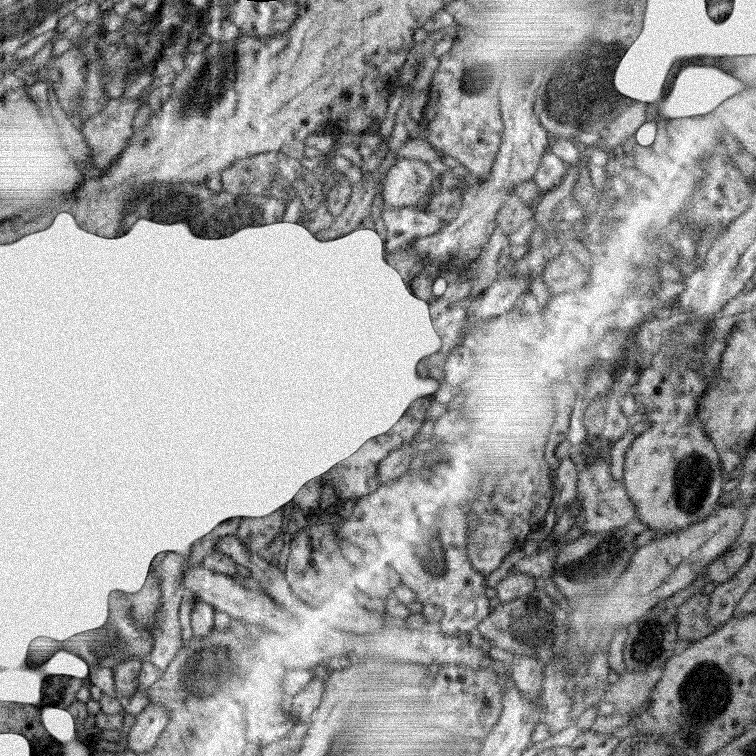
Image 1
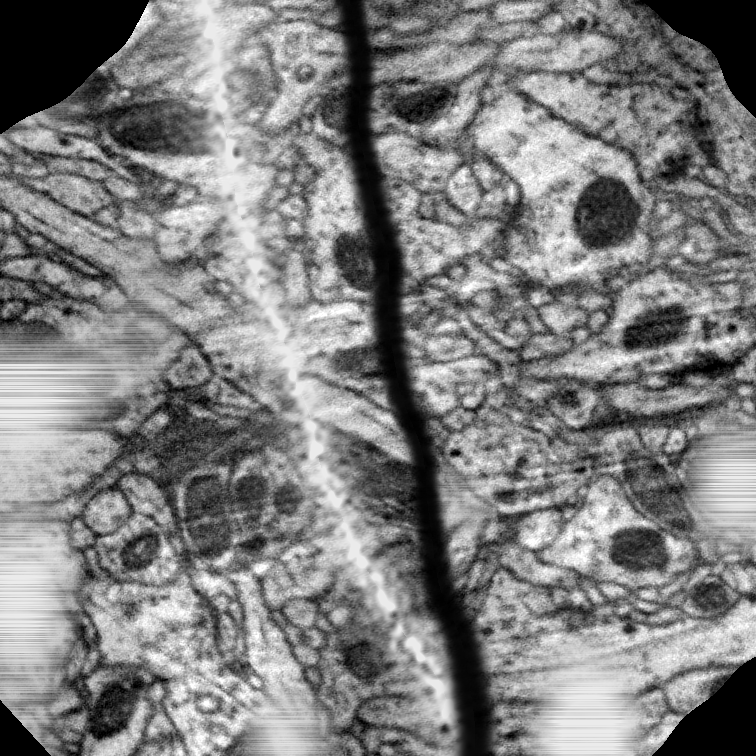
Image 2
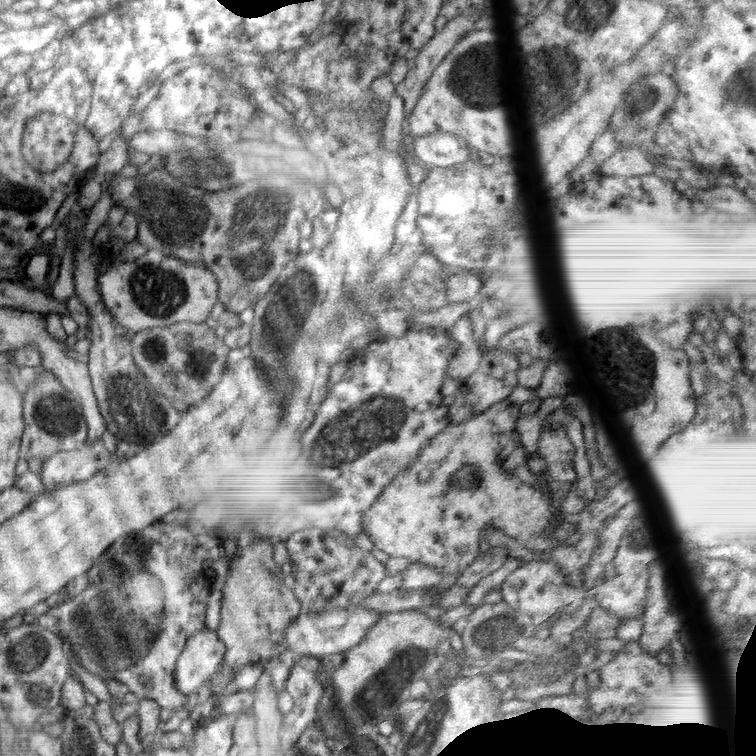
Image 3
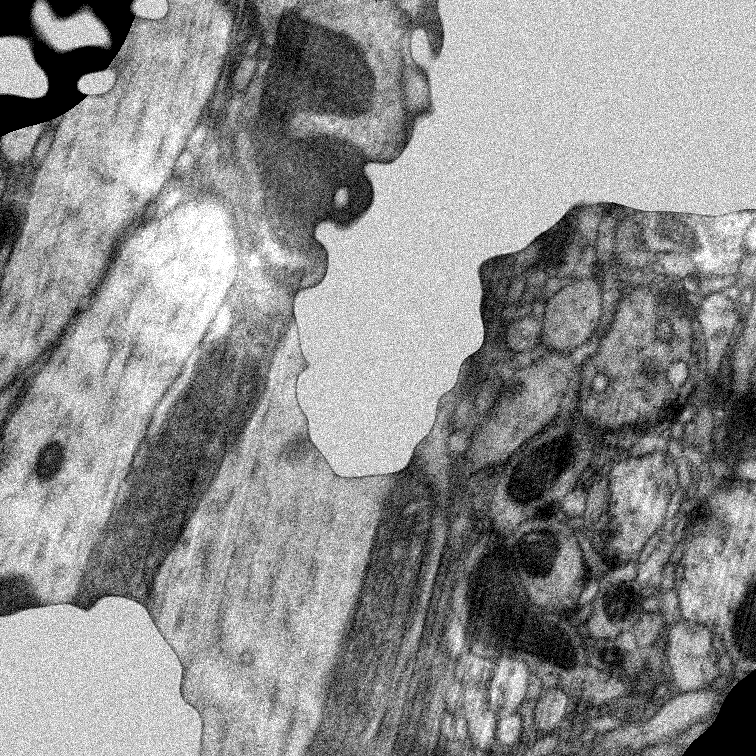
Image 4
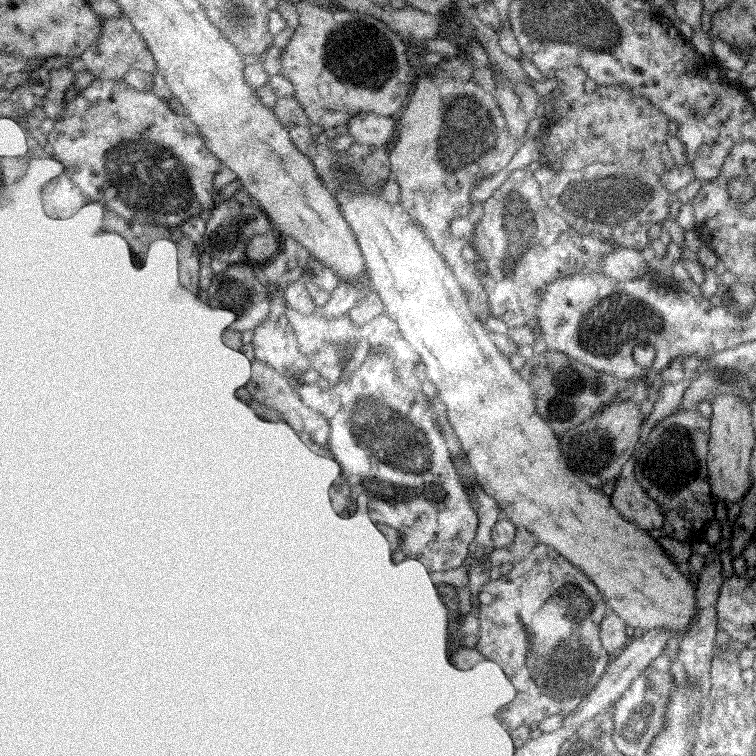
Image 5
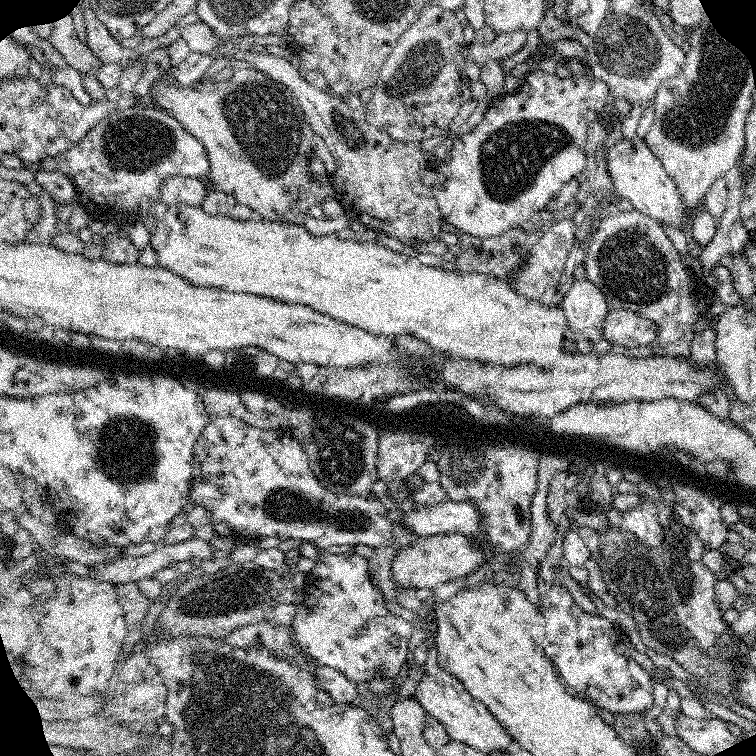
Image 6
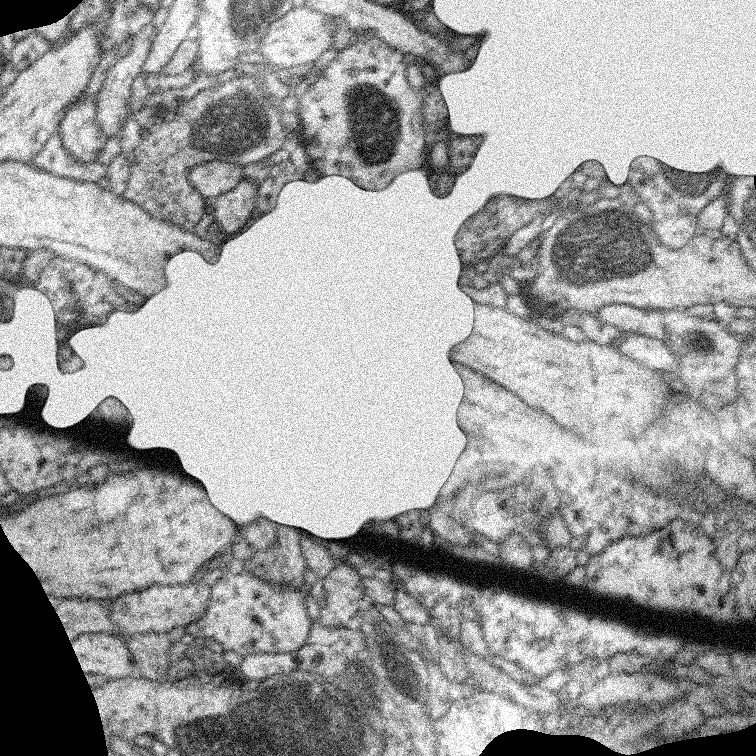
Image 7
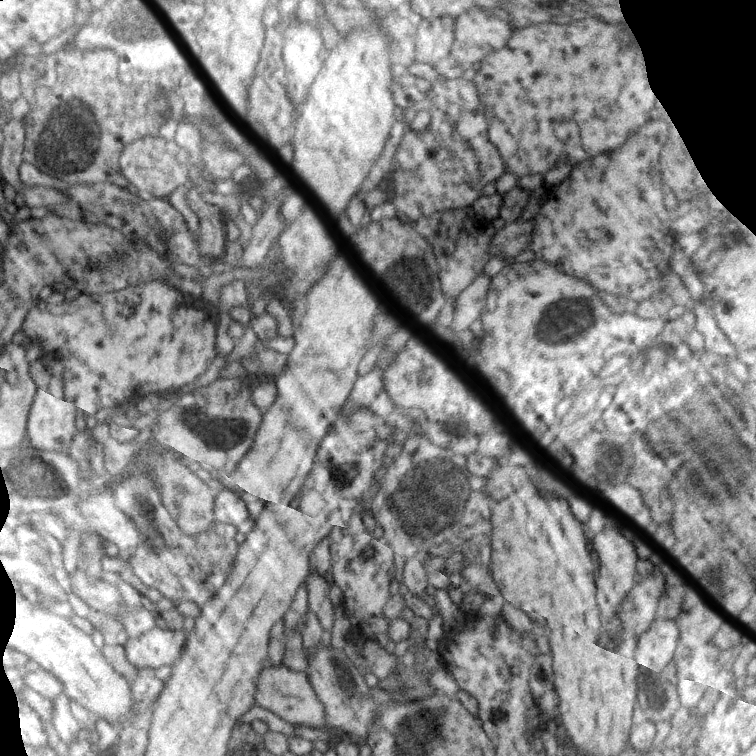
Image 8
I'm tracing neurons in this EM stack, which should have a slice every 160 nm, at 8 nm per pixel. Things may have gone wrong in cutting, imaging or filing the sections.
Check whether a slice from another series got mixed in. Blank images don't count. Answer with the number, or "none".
4

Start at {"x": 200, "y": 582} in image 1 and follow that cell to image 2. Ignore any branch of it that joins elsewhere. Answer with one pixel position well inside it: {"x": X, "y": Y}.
{"x": 182, "y": 229}

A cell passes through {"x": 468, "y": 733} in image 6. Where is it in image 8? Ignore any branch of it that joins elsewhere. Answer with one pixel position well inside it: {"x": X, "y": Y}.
{"x": 616, "y": 556}

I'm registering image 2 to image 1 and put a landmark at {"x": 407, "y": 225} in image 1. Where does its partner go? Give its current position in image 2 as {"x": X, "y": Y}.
{"x": 488, "y": 488}

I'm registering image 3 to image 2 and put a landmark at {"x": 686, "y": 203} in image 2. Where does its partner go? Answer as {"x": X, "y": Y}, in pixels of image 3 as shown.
{"x": 693, "y": 327}

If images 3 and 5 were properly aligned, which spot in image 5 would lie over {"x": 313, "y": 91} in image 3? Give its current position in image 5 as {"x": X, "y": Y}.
{"x": 505, "y": 104}

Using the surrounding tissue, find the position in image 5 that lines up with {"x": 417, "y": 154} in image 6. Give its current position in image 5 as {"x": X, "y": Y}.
{"x": 558, "y": 251}

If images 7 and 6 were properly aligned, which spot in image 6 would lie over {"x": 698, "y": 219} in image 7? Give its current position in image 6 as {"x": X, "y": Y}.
{"x": 195, "y": 34}

